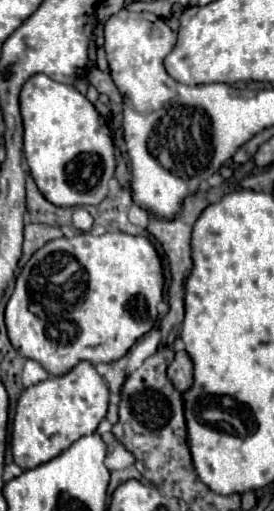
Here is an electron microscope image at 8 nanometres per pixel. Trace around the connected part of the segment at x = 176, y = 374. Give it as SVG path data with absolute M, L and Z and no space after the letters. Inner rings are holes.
M179 350L175 354L173 362L169 364L167 374L179 392L189 390L189 386L193 384L193 362L185 350Z

